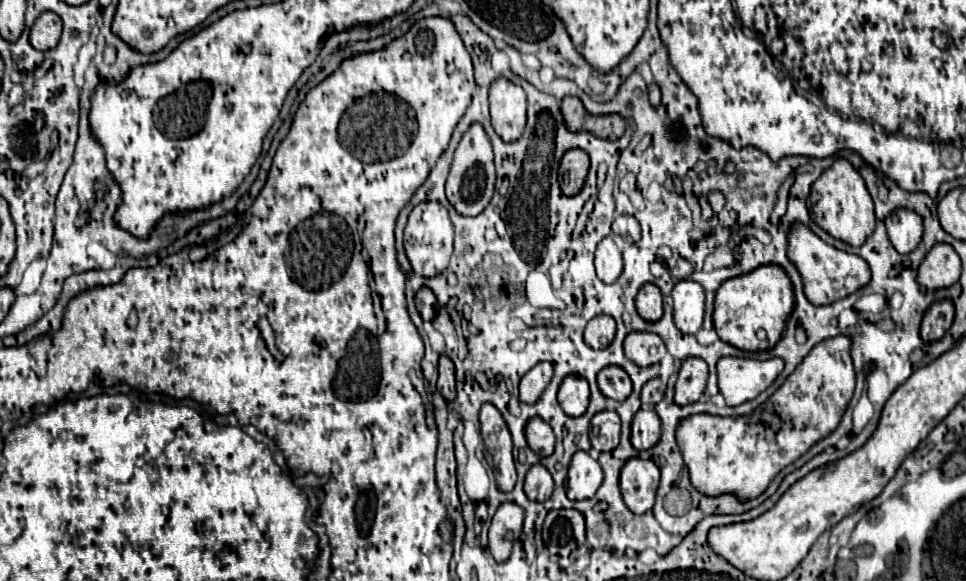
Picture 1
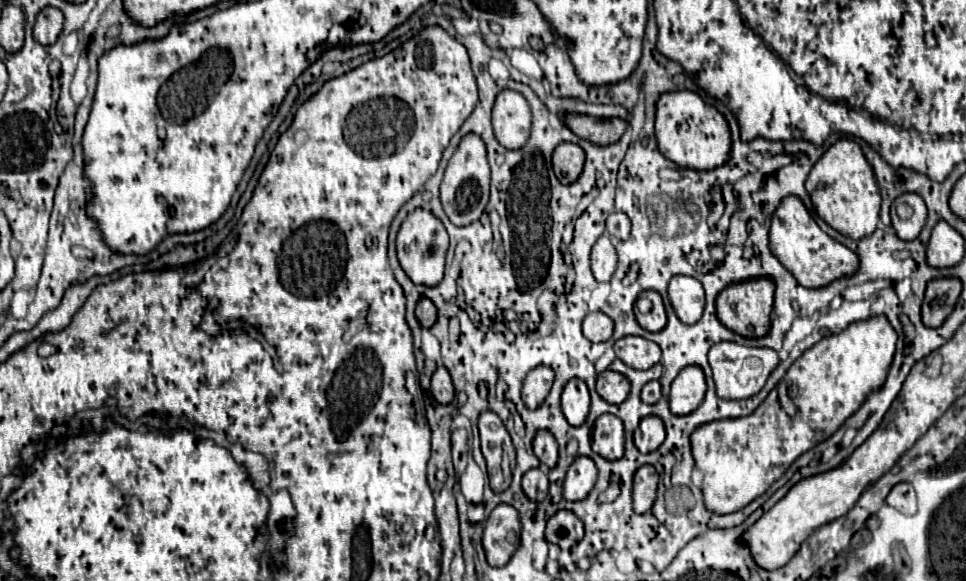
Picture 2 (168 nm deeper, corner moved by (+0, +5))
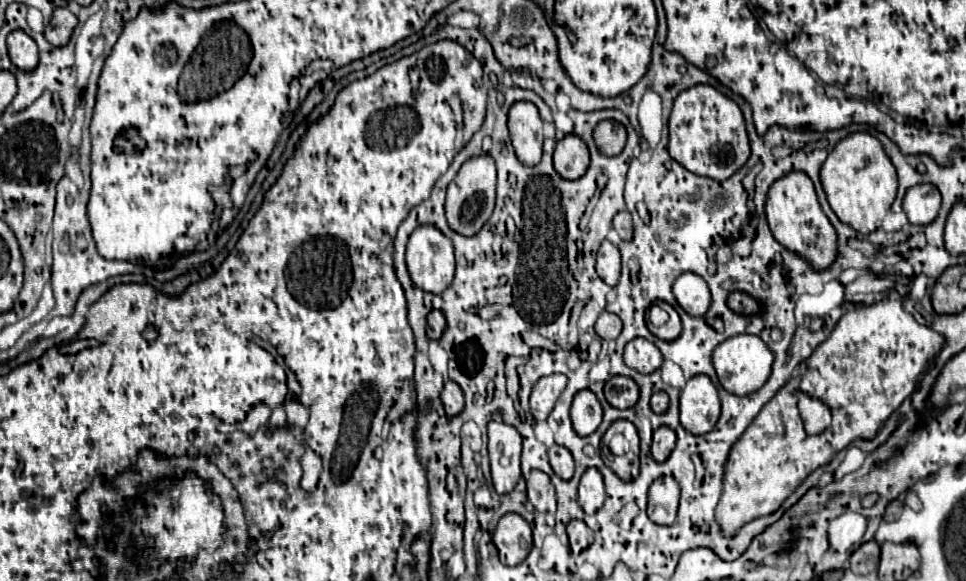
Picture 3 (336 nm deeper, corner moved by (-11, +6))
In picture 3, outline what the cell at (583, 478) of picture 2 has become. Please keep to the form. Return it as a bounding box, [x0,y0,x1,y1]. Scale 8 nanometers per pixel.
[579,467,605,513]

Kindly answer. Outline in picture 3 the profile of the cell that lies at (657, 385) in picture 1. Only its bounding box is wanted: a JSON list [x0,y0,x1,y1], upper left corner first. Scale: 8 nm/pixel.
[651,391,669,413]

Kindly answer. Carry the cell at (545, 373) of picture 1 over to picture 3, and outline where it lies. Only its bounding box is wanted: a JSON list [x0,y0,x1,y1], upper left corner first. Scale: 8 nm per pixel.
[531,373,567,421]

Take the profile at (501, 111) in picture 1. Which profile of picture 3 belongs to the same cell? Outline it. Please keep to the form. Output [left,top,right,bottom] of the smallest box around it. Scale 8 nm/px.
[509,101,543,165]

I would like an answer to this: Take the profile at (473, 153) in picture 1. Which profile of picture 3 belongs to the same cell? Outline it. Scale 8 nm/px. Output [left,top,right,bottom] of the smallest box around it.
[445,153,497,235]

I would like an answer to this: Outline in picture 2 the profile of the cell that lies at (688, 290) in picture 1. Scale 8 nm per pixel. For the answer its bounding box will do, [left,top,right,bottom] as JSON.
[668,276,704,324]

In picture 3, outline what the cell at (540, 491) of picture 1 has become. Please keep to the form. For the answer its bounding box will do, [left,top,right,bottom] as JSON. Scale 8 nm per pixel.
[527,471,555,513]

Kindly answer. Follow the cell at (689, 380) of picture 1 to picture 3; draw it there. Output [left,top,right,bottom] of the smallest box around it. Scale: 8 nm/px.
[681,377,719,435]

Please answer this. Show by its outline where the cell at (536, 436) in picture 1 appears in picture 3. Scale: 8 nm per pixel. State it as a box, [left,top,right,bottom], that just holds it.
[549,443,573,479]

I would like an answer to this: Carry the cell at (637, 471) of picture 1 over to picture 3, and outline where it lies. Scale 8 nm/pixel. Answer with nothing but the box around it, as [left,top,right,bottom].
[647,475,679,525]

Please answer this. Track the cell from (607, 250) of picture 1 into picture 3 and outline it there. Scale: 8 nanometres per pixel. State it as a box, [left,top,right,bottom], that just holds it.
[597,239,621,285]

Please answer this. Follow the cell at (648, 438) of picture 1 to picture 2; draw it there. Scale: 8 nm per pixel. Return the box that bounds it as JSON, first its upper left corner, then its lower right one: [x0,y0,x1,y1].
[633,416,666,454]

